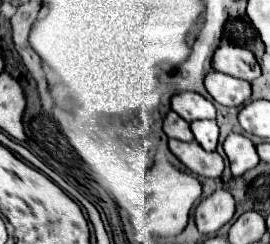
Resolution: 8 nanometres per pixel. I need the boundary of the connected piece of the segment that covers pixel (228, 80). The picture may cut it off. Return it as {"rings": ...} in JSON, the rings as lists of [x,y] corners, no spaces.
{"rings":[[[214,70],[208,72],[204,86],[208,94],[222,106],[242,106],[252,94],[250,82],[238,80],[238,78],[232,78],[228,74],[220,74]]]}

